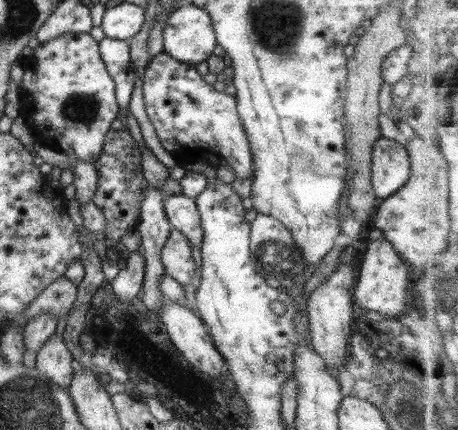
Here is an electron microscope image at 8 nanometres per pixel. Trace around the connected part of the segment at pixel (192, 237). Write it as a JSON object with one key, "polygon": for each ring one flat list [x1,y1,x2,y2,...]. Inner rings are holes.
{"polygon":[[183,194,165,197,163,203,172,228,179,230,186,236,188,243,198,257,203,240,203,230,197,204]]}

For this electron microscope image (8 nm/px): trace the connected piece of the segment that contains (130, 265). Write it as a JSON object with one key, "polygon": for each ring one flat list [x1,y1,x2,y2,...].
{"polygon":[[142,251,130,253,125,270,111,281,112,292,120,301,132,301,141,296,145,276,145,261]]}

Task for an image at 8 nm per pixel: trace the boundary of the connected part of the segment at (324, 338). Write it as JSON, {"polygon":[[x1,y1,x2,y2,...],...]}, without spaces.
{"polygon":[[346,263,336,264,330,277,307,298,308,321,310,321,311,345,322,358,325,365,330,368,339,368,347,362,349,343,352,334,352,315,354,304,352,302,352,288,354,272,352,266]]}

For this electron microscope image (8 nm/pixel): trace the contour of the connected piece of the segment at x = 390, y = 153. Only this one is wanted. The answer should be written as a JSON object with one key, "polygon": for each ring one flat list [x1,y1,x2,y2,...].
{"polygon":[[380,137,372,147,371,181,376,196,388,198,409,179,408,151,401,141]]}

